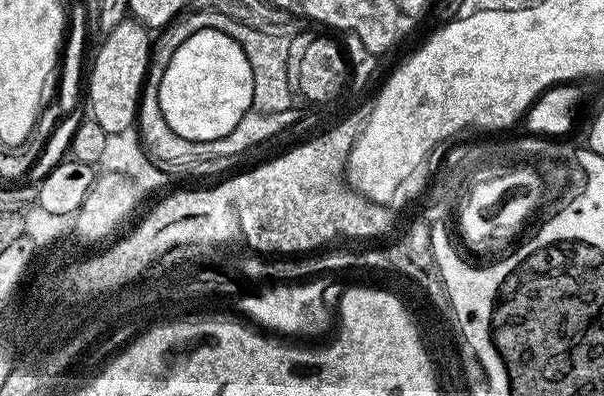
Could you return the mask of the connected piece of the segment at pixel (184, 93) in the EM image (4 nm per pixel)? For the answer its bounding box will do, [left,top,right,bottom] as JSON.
[159,30,253,142]

